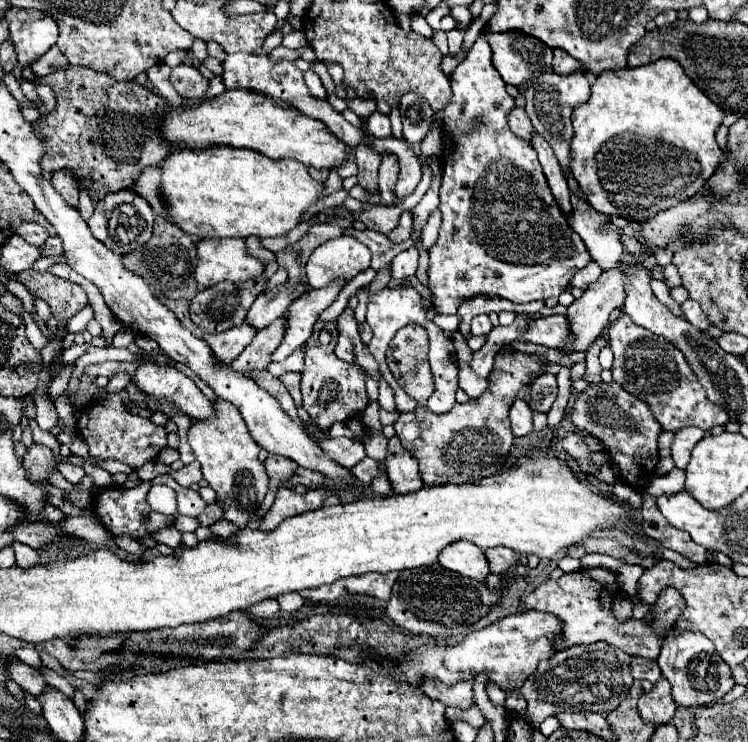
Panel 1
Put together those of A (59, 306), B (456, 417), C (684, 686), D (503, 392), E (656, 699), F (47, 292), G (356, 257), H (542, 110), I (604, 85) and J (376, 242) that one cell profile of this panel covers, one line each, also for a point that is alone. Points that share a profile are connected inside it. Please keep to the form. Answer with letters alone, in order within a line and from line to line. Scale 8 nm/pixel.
A F
B D
C
E
G
H
I
J

